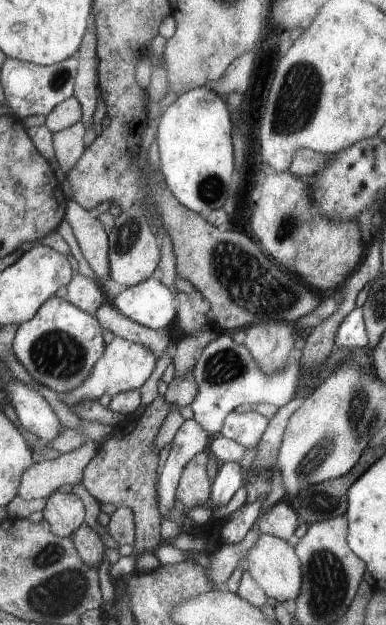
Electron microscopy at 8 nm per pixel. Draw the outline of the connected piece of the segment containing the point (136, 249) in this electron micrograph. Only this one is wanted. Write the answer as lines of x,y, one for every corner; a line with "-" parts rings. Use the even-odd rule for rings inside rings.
134,204
116,216
114,228
108,233
110,281
132,287
149,280
152,272
156,270
160,262
160,248
156,236
148,226
146,212
142,206

